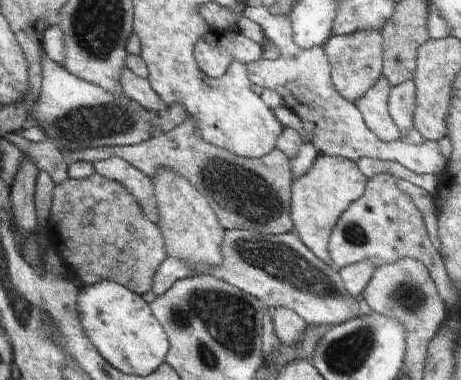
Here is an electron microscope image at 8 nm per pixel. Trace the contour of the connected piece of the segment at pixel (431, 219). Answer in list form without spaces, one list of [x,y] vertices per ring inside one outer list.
[[[397,179],[396,183],[402,191],[405,191],[416,204],[419,212],[422,214],[427,234],[432,240],[433,246],[439,251],[440,240],[437,234],[438,229],[438,214],[436,213],[436,203],[434,203],[434,196],[430,195],[424,188],[415,186],[415,184],[403,179]]]

